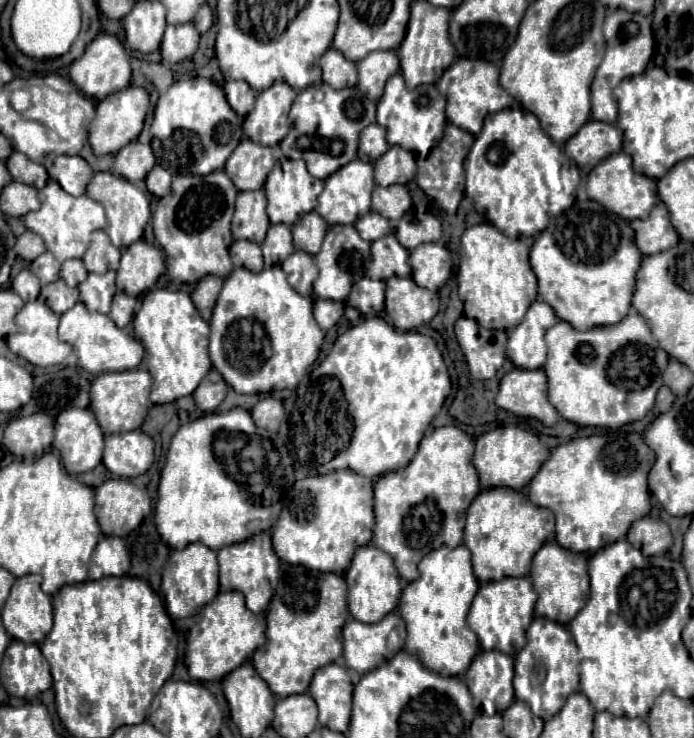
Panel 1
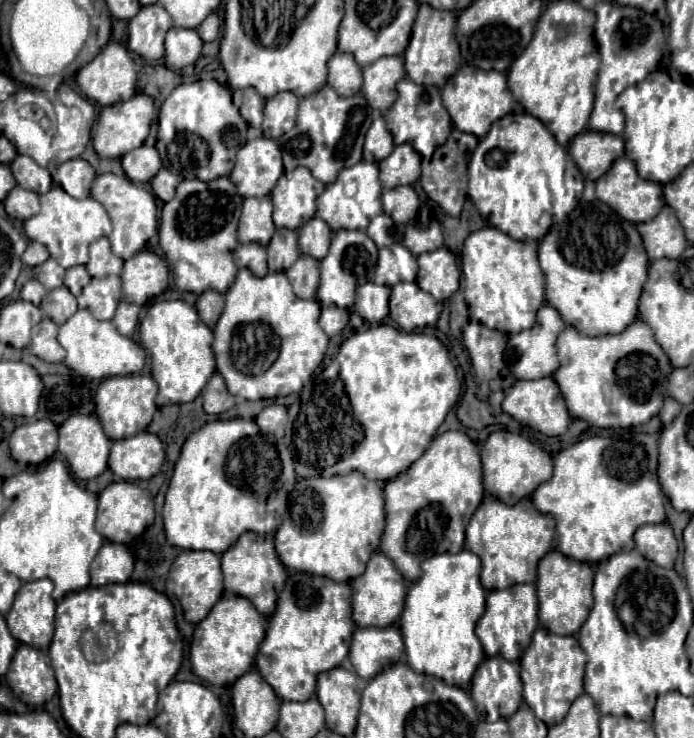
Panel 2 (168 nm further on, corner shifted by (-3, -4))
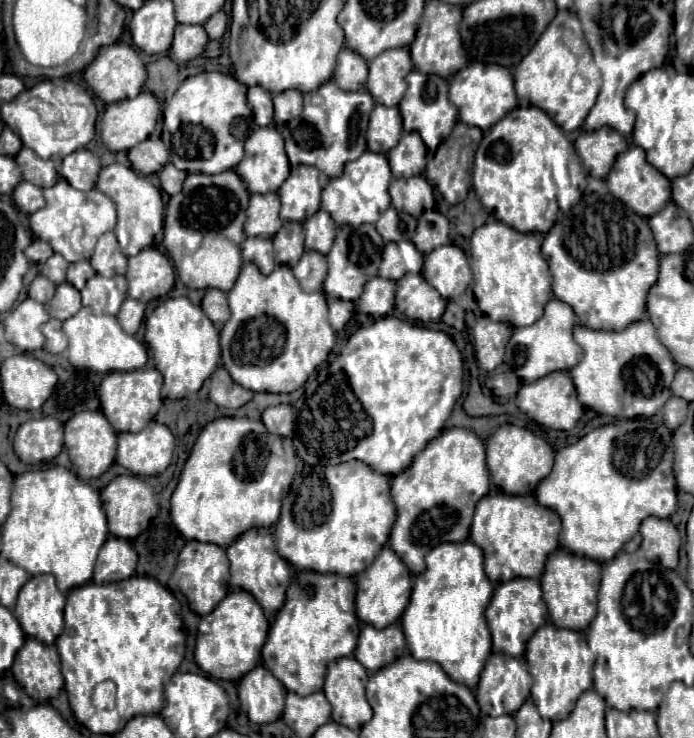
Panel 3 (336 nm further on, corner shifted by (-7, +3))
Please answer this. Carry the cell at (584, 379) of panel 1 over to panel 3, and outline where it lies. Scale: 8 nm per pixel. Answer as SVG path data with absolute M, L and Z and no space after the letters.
M651 320L633 322L621 332L575 326L573 336L583 348L583 360L571 370L583 406L617 418L651 418L671 398L669 384L677 372L677 364L659 342Z

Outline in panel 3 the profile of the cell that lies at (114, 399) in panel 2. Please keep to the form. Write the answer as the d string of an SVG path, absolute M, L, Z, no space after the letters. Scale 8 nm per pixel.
M155 368L151 370L131 370L131 372L109 372L99 388L101 412L107 416L111 426L117 432L139 432L143 430L157 414L161 406L161 386L163 376Z

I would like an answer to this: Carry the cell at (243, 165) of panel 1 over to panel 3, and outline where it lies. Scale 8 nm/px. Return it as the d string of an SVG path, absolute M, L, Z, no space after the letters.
M255 128L245 144L245 158L235 172L251 194L277 192L289 176L283 136L275 128Z

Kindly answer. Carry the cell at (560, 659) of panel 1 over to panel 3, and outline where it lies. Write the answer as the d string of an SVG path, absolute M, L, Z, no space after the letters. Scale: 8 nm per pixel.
M543 626L527 642L525 660L533 676L531 698L539 708L539 714L551 722L565 720L575 708L577 698L593 684L593 664L595 656L587 648L587 638L583 632L555 630L553 626Z

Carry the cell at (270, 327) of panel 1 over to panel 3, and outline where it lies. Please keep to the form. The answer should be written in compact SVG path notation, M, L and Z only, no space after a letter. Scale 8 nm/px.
M245 264L235 286L231 292L227 292L227 298L231 318L221 330L221 362L231 372L231 378L247 390L275 394L293 392L307 382L311 372L327 360L331 348L335 346L335 332L327 320L325 296L321 292L303 292L289 266L279 266L269 276L265 276L255 264Z

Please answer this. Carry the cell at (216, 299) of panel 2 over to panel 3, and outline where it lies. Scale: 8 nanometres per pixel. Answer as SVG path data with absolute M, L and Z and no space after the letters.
M209 288L203 296L203 312L209 316L209 320L215 324L217 330L223 328L223 324L229 320L231 312L227 308L227 294L217 290L217 288Z

